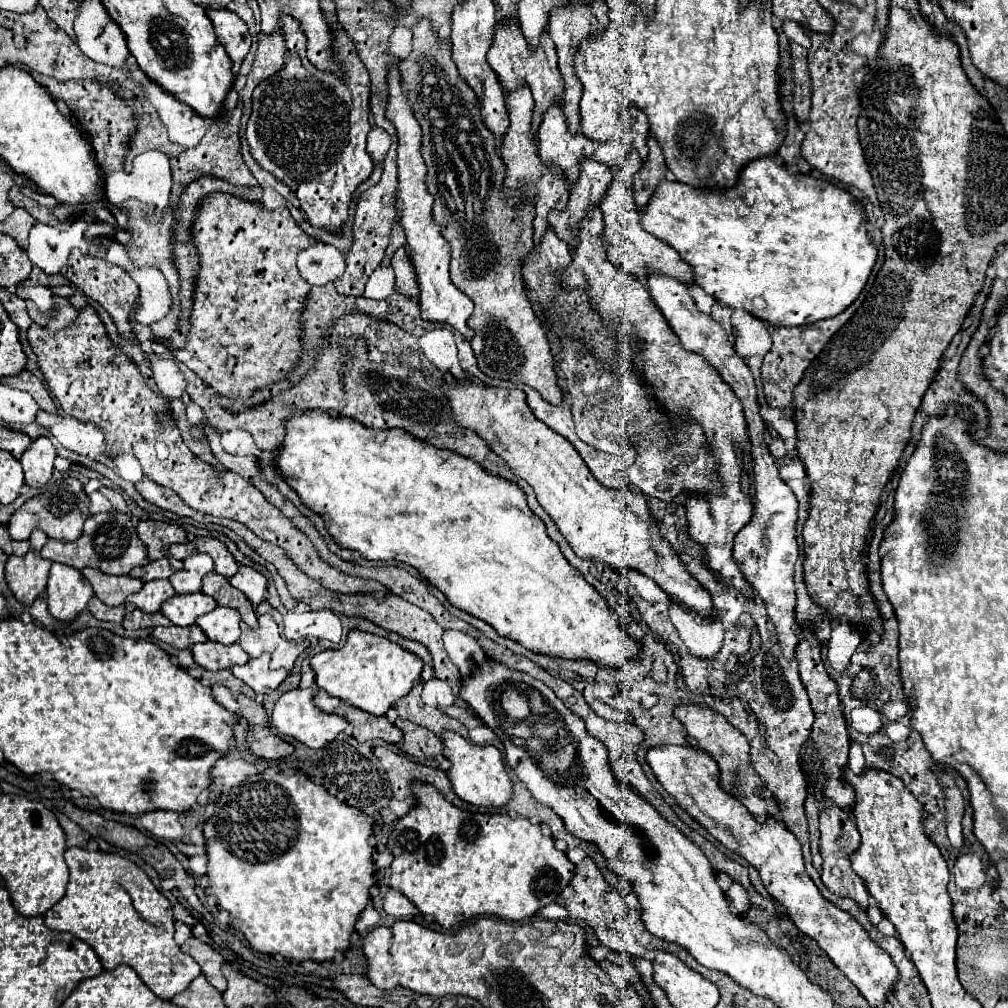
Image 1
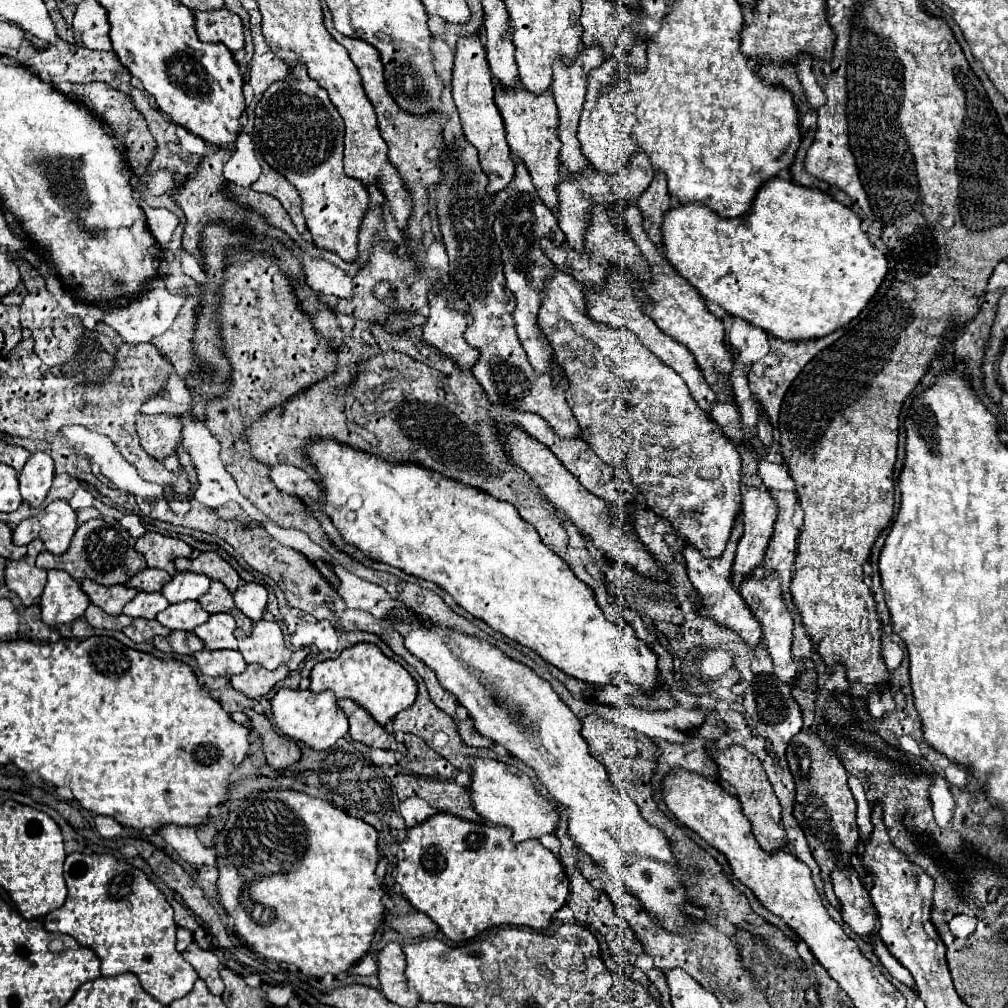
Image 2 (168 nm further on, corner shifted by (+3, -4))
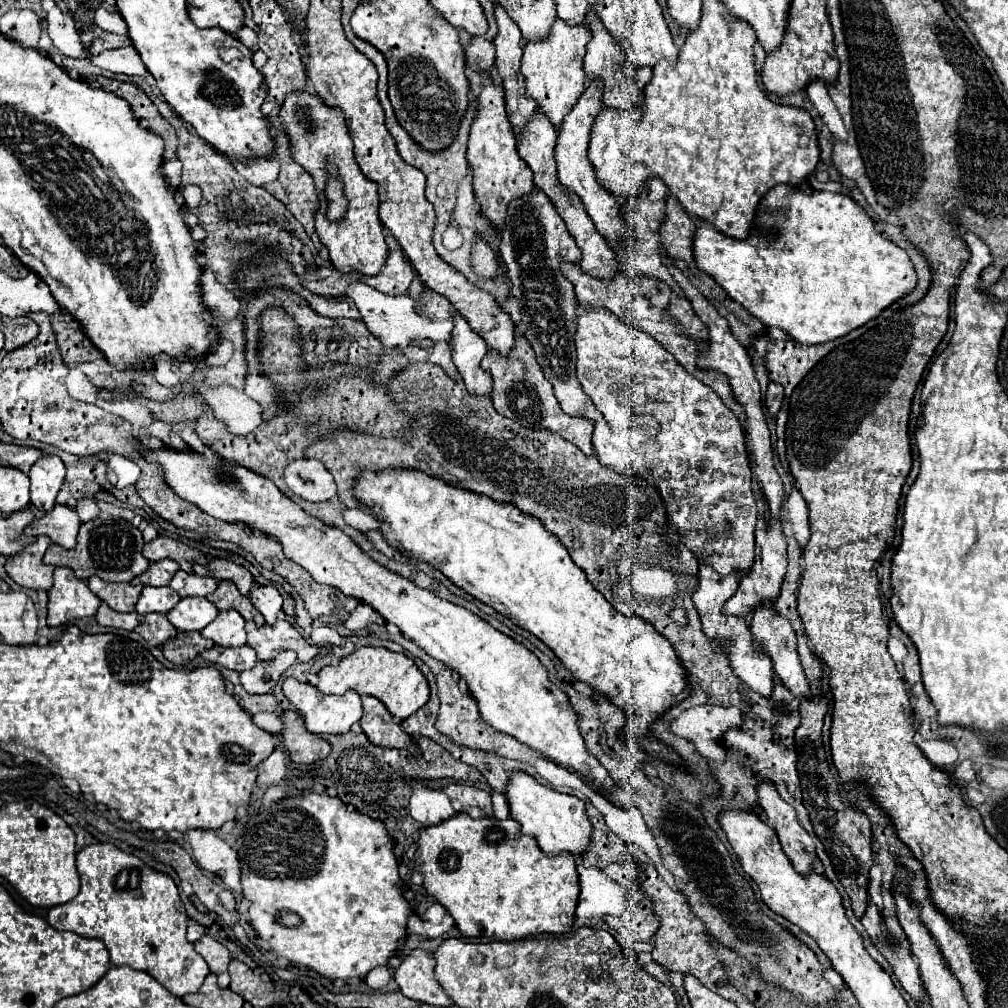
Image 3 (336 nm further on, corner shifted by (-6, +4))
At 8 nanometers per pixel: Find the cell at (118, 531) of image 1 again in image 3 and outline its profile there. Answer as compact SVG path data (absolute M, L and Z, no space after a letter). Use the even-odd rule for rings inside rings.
M95 518L91 522L81 524L77 534L77 544L71 550L65 550L61 546L51 544L43 556L45 564L51 566L67 566L75 572L79 580L87 580L93 574L99 574L105 582L131 582L135 576L147 570L149 560L143 558L143 536L141 530L133 528L125 520L107 520L107 518Z

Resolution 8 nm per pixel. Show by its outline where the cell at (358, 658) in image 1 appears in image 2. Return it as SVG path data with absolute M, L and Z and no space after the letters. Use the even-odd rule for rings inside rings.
M360 642L342 650L338 658L318 662L310 672L310 690L332 690L336 698L350 698L384 726L398 712L402 712L402 708L410 708L414 704L418 684L402 664L390 660L376 644Z

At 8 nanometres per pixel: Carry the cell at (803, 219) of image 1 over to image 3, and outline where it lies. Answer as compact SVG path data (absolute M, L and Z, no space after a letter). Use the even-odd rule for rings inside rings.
M775 186L761 200L755 228L747 240L727 238L711 224L701 222L693 246L699 270L717 280L735 302L765 326L777 326L803 344L823 344L845 336L877 318L917 286L917 274L907 252L883 238L875 230L875 222L849 196L833 192L805 194L799 188Z

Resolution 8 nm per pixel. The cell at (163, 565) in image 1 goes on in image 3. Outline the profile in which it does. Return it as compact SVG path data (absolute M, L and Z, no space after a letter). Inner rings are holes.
M165 558L159 562L151 562L147 572L137 576L133 582L141 586L165 586L177 570L179 570L179 564L175 564L175 560Z

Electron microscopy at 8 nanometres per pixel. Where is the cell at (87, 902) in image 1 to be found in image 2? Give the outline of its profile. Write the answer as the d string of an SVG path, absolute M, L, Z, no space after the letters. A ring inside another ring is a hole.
M74 852L70 856L66 856L64 878L66 878L66 886L68 886L68 898L58 910L50 912L44 918L44 928L48 932L70 934L72 938L76 938L78 944L94 950L94 954L102 962L102 976L114 976L114 974L122 974L122 972L136 974L142 988L166 1006L170 1002L186 996L192 990L194 982L198 980L198 974L174 948L178 926L172 918L174 916L172 906L166 902L164 894L146 878L146 874L142 870L134 868L132 864L118 862L110 854L86 856L86 854Z

